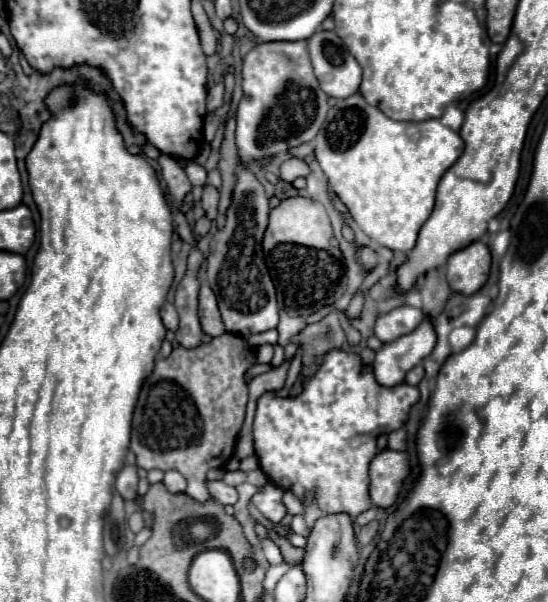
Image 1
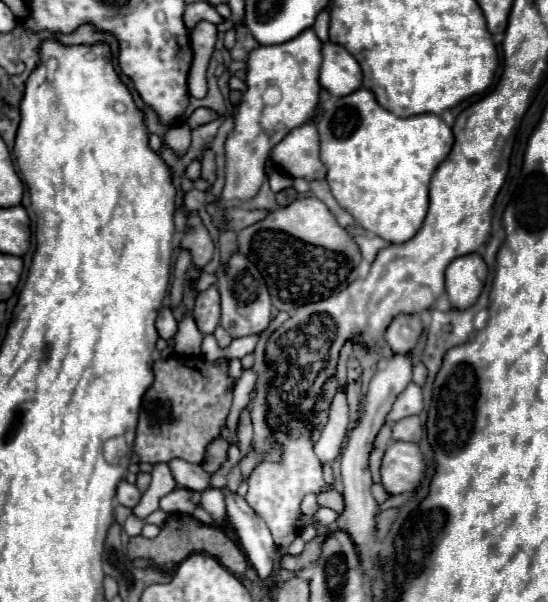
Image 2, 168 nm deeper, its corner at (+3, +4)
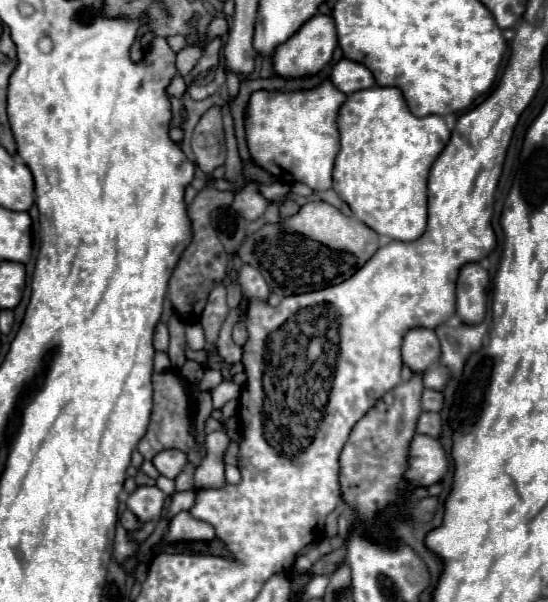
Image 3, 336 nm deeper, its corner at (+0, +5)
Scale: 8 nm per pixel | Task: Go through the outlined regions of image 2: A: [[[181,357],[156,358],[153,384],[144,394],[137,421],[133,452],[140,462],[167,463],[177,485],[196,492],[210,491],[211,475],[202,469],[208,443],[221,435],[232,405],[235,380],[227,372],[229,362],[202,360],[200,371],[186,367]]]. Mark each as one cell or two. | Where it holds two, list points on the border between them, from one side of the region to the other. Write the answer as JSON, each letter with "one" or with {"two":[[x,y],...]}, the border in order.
{"A":{"two":[[167,464],[172,458],[183,458],[189,462],[200,464]]}}

